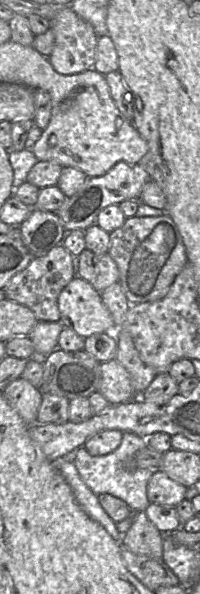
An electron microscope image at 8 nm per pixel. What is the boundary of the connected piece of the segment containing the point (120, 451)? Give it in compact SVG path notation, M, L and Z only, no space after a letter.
M124 432L120 445L109 454L92 456L81 447L67 454L64 459L74 463L82 481L96 495L110 494L123 500L133 512L144 512L150 504L147 498L147 484L154 470L128 469L127 464L137 451L146 446L146 439L132 432Z

